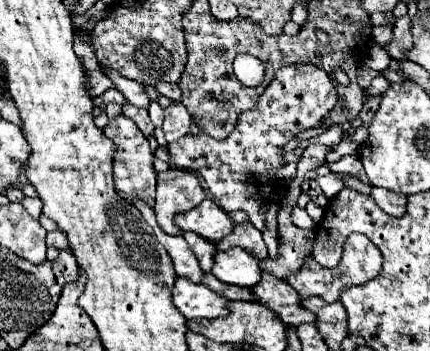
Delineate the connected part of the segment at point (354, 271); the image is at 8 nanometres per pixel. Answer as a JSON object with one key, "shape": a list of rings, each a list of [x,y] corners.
{"shape":[[[351,235],[345,243],[345,251],[343,251],[343,257],[337,267],[333,267],[331,271],[325,267],[317,267],[317,261],[313,259],[313,255],[309,255],[305,259],[305,265],[287,277],[287,283],[297,291],[299,299],[309,299],[313,295],[319,295],[327,303],[335,303],[335,301],[339,301],[339,297],[345,289],[363,285],[369,279],[377,277],[379,269],[381,269],[381,253],[377,251],[377,247],[373,247],[373,243],[365,235]]]}

